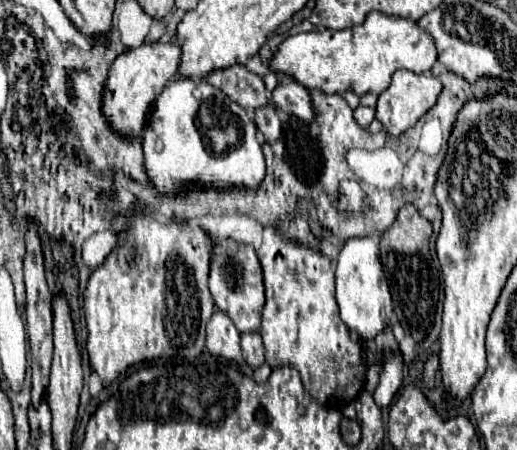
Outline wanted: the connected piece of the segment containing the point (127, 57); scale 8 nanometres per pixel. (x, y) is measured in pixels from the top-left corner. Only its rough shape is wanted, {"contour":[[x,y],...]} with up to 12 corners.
{"contour":[[178,42],[122,52],[104,86],[106,118],[140,134],[178,72]]}

